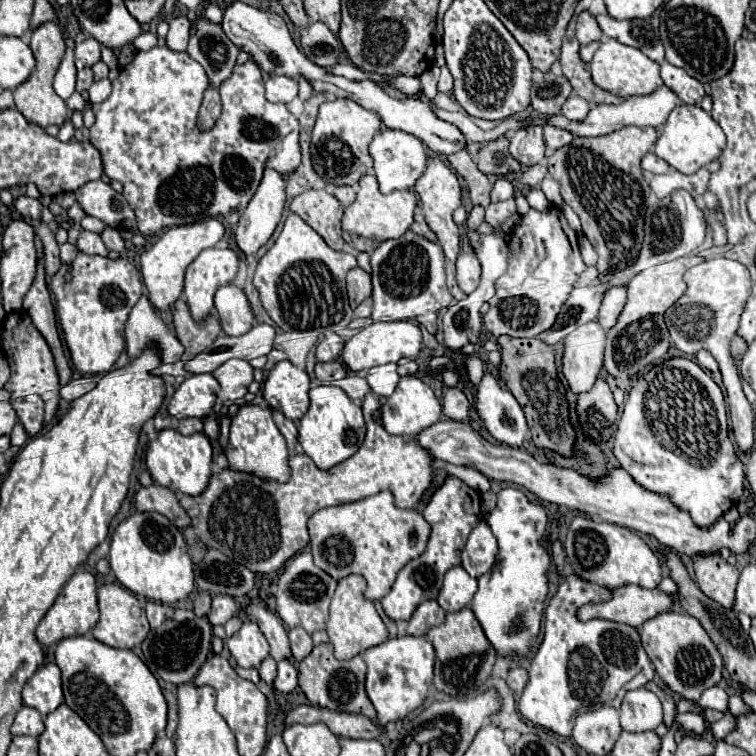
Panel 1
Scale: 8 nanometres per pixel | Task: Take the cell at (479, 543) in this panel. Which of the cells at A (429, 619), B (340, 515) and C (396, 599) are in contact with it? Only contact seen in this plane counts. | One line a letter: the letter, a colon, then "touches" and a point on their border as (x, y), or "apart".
A: apart
B: apart
C: touches (466, 540)

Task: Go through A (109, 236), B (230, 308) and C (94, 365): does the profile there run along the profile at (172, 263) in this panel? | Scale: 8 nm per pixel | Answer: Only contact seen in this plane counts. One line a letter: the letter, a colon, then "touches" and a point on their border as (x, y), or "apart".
A: apart
B: apart
C: touches (141, 278)

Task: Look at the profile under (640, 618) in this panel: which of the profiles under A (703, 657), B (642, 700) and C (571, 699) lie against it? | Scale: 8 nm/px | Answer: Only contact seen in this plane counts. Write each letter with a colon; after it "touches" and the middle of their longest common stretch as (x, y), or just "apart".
A: touches (653, 616)
B: apart
C: touches (603, 618)

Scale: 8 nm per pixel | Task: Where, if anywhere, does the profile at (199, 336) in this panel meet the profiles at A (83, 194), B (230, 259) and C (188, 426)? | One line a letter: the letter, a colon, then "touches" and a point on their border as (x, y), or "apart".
A: apart
B: touches (190, 312)
C: apart

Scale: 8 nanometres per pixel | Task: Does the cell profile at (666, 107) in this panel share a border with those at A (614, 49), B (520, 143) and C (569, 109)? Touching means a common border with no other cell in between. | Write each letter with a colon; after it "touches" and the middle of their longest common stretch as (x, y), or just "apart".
A: touches (644, 94)
B: touches (534, 124)
C: touches (576, 120)

